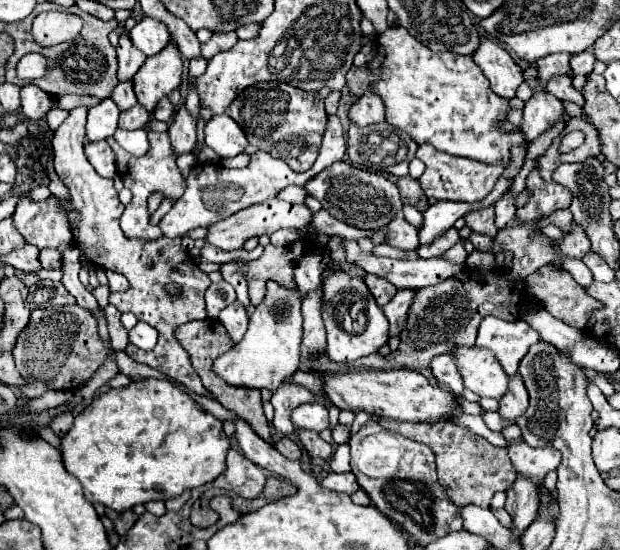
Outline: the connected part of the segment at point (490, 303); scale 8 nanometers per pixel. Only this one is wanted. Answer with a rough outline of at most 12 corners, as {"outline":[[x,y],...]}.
{"outline":[[560,266],[522,278],[464,268],[414,290],[394,354],[356,368],[408,368],[474,346],[484,316],[528,306],[584,328],[604,308]]}

